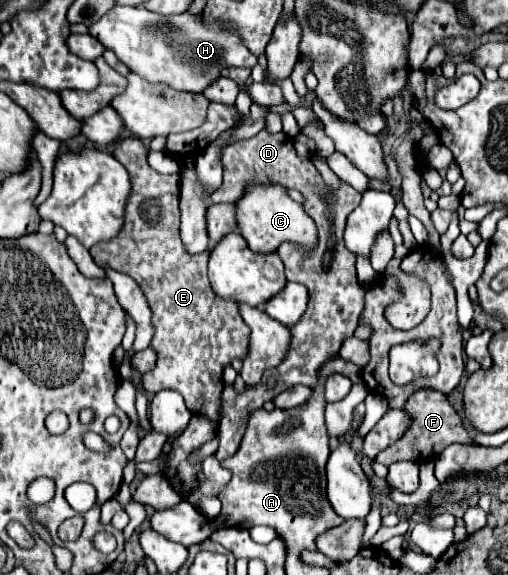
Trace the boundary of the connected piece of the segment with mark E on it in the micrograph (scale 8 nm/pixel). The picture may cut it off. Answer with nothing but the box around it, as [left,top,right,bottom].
[91,137,249,421]

